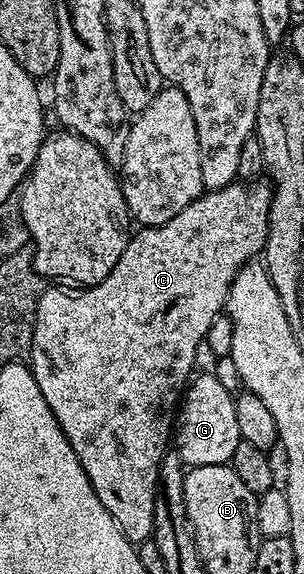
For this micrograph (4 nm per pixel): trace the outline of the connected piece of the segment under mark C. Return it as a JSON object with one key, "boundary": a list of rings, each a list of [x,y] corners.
{"boundary":[[[234,182],[216,190],[202,191],[201,197],[195,202],[191,202],[191,206],[187,206],[187,210],[175,214],[175,218],[171,218],[171,222],[145,226],[137,230],[141,232],[134,231],[129,237],[123,254],[119,254],[119,262],[115,262],[111,274],[107,274],[107,278],[103,278],[103,282],[82,287],[80,290],[74,291],[77,292],[74,296],[68,296],[65,292],[56,292],[53,289],[56,287],[49,286],[42,291],[37,303],[35,330],[27,353],[27,363],[32,368],[35,382],[39,382],[39,390],[43,390],[43,398],[47,398],[47,406],[51,406],[53,416],[59,422],[67,442],[71,442],[71,450],[75,450],[99,502],[103,502],[103,506],[107,506],[107,514],[111,514],[111,518],[115,518],[119,530],[123,530],[129,543],[134,546],[141,545],[144,540],[150,539],[153,535],[157,480],[161,477],[161,463],[171,444],[171,433],[175,428],[175,409],[195,372],[193,366],[195,350],[208,337],[205,335],[212,330],[217,315],[219,317],[222,315],[225,299],[235,274],[244,264],[260,257],[267,242],[273,190],[268,183],[261,183]]]}

